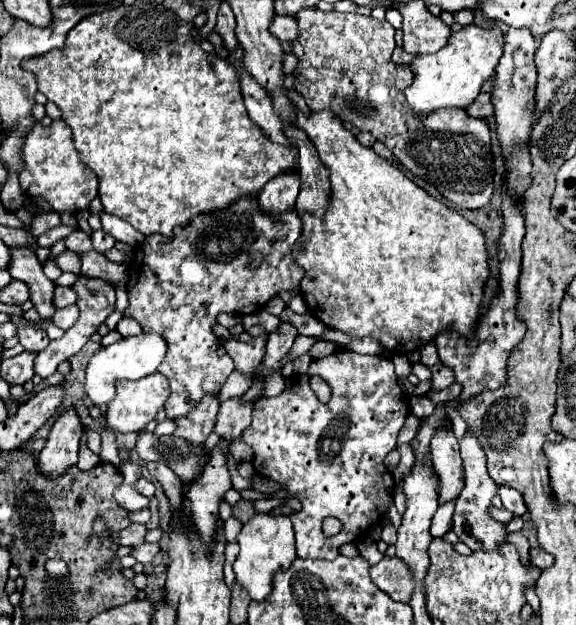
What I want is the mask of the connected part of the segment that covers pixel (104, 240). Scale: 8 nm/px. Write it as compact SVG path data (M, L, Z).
M100 229L100 231L94 231L94 233L92 233L92 243L94 243L94 249L96 249L96 251L104 253L104 251L108 251L108 249L114 247L116 239Z

